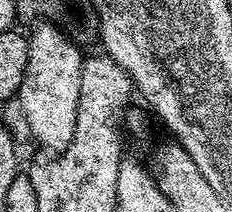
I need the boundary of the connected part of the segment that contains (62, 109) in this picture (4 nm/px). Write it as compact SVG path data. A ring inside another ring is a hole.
M40 22L28 36L28 57L26 58L26 74L22 78L22 86L18 93L20 112L32 131L32 136L44 148L49 148L49 153L59 154L74 138L74 126L78 118L78 86L82 86L82 66L85 57L80 56L81 45L77 44L65 29L52 22Z

